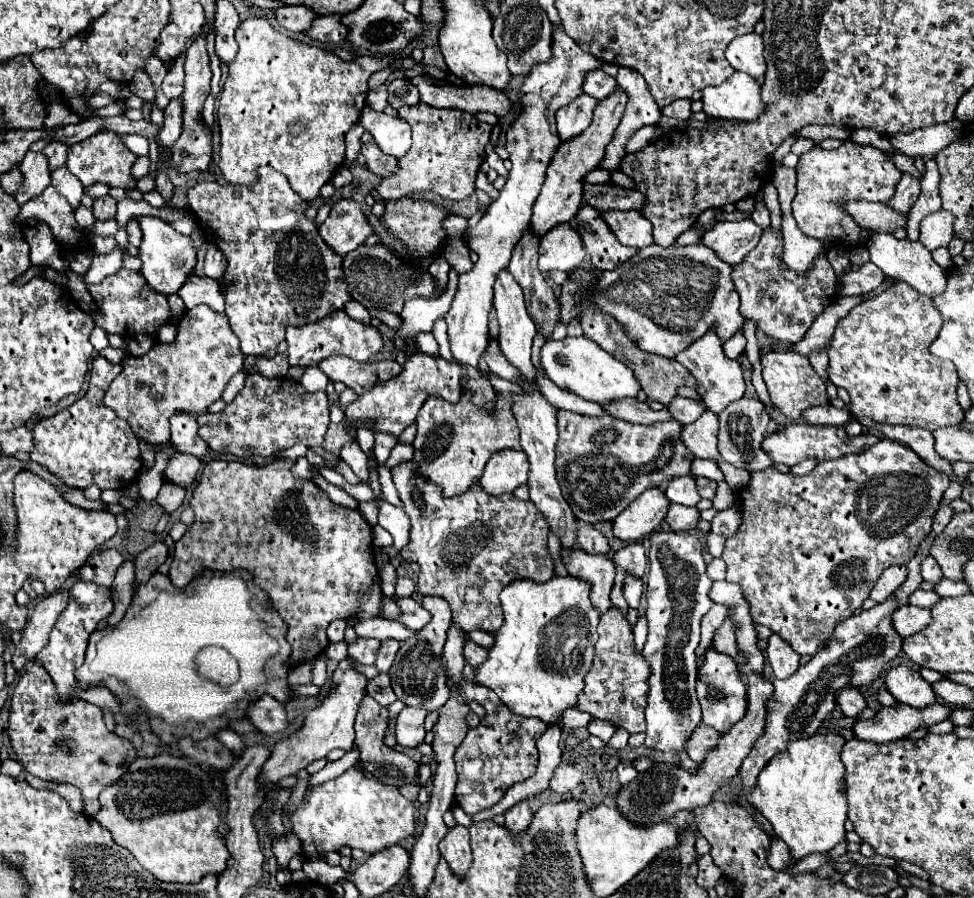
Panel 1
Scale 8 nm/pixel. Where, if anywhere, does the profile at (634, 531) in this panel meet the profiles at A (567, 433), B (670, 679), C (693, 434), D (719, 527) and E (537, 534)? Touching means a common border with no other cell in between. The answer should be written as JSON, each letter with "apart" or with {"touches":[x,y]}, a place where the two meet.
{"A":{"touches":[634,499]},"B":{"touches":[655,530]},"C":"apart","D":"apart","E":"apart"}

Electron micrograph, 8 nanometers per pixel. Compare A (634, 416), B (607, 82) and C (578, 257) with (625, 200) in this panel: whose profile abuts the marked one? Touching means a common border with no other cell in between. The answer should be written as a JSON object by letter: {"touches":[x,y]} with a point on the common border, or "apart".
{"A":"apart","B":"apart","C":"apart"}

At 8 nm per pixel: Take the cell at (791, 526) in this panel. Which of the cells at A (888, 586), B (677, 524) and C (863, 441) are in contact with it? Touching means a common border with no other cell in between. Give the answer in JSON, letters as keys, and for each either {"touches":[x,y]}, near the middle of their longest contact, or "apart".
{"A":{"touches":[881,574]},"B":"apart","C":{"touches":[849,453]}}

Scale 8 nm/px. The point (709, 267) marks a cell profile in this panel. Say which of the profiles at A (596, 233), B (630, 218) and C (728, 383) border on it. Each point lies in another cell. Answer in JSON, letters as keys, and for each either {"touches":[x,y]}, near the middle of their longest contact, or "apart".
{"A":{"touches":[619,265]},"B":{"touches":[645,246]},"C":{"touches":[699,338]}}

